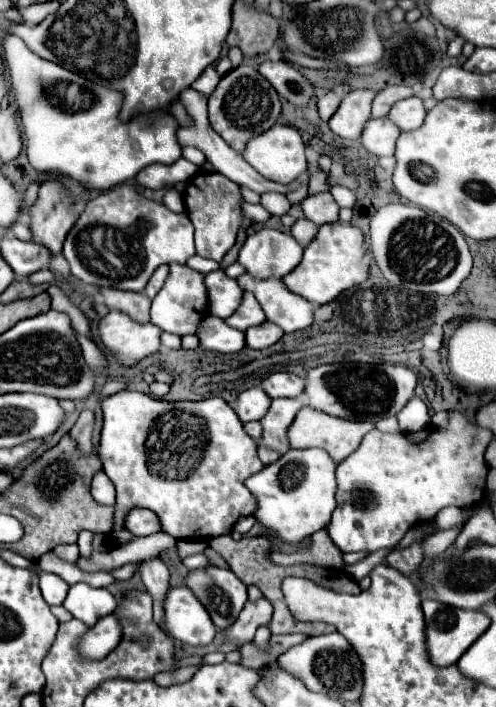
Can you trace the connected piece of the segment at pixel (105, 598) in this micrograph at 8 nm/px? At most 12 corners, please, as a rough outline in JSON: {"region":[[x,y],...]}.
{"region":[[87,583],[69,589],[63,607],[93,627],[115,611],[107,589]]}

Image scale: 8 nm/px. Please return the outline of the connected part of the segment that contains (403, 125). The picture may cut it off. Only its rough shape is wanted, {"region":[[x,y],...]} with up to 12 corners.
{"region":[[417,95],[397,101],[389,119],[401,131],[421,127],[427,115]]}

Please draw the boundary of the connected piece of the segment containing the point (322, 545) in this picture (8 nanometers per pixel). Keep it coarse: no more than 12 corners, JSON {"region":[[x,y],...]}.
{"region":[[321,529],[311,547],[271,553],[277,565],[317,565],[341,569],[341,551]]}

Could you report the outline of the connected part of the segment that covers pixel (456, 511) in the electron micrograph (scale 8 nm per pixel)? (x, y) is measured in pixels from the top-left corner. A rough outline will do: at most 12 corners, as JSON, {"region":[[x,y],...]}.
{"region":[[445,507],[435,517],[439,529],[451,529],[466,522],[459,507]]}

